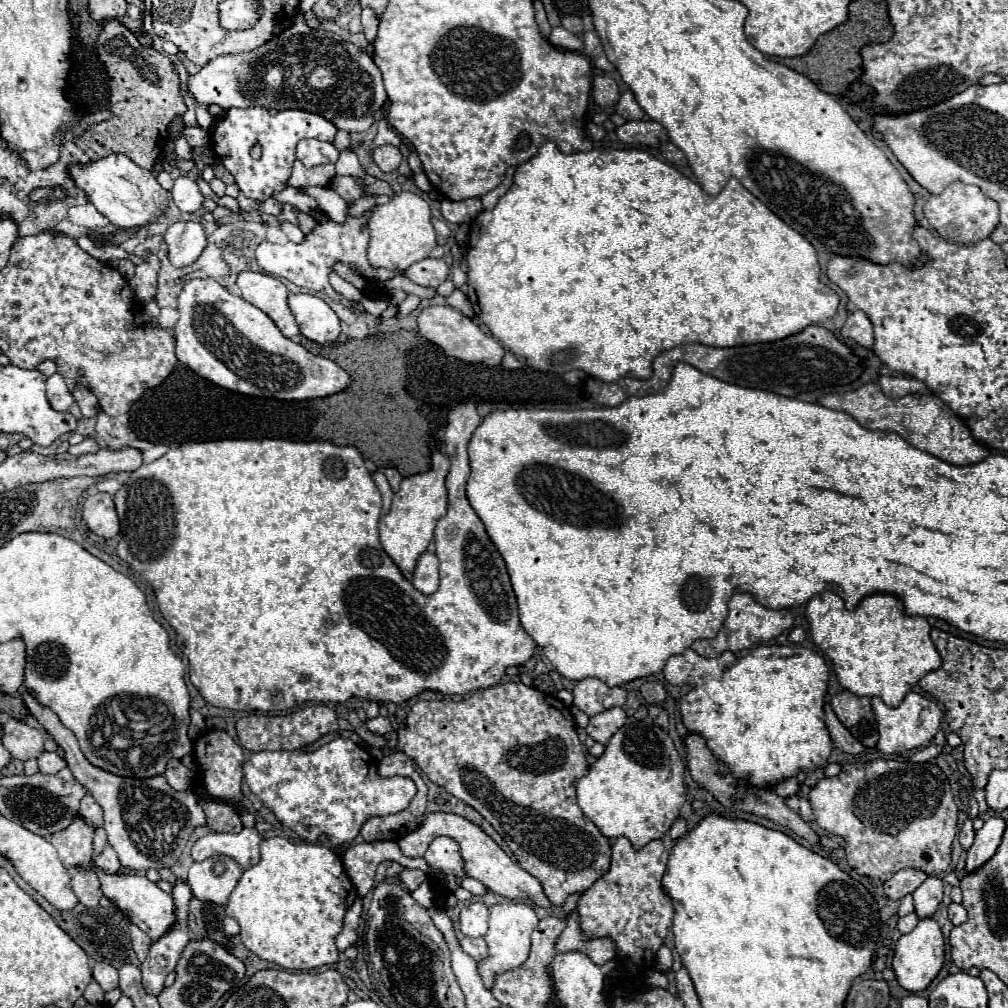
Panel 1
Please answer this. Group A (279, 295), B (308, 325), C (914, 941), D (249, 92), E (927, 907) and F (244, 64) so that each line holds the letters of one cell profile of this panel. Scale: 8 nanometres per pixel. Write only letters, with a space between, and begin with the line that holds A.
A
B
C
D F
E

